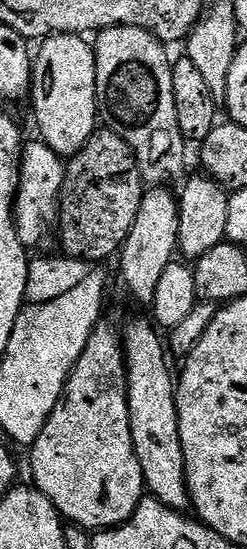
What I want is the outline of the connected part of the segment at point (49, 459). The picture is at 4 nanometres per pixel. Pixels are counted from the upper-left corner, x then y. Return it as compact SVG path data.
M100 323L93 331L93 335L89 335L89 343L85 343L85 351L81 351L81 359L77 359L77 363L67 380L67 385L63 388L63 394L57 403L57 407L53 407L41 435L34 445L30 446L29 453L31 453L31 473L35 476L35 481L33 480L34 488L40 489L55 505L55 510L59 513L60 518L66 519L70 524L79 525L82 529L88 531L102 531L113 529L116 525L124 525L135 513L135 508L139 506L140 501L145 496L145 486L141 463L137 463L137 455L133 451L133 435L129 431L127 365L123 361L123 338L118 328L115 330L113 326L107 325L107 323Z

